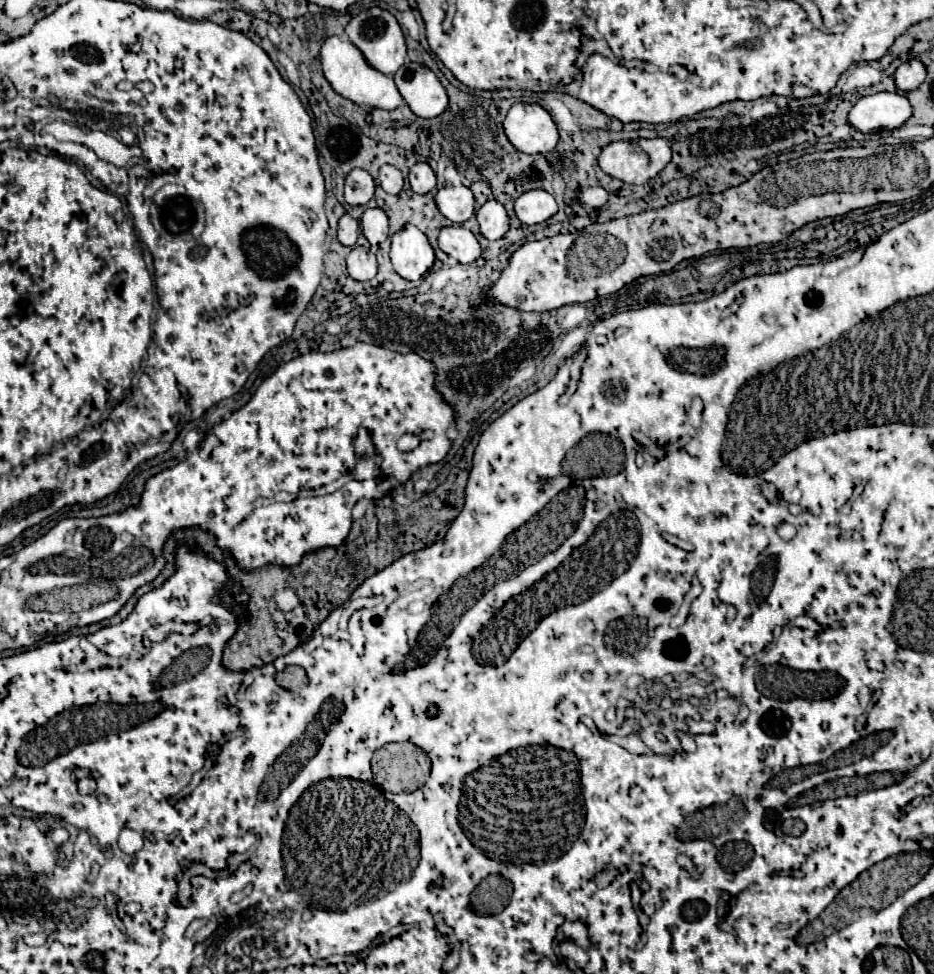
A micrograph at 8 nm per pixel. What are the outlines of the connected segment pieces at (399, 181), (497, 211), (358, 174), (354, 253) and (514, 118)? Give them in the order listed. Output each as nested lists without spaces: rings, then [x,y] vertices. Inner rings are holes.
[[[383,165],[379,169],[379,183],[381,187],[391,193],[391,195],[397,195],[401,189],[403,189],[403,175],[397,167],[393,165]]]
[[[487,201],[477,209],[477,221],[485,239],[501,239],[509,231],[509,217],[499,201]]]
[[[353,169],[345,177],[345,201],[349,205],[367,205],[375,195],[375,181],[365,169]]]
[[[353,247],[347,255],[347,271],[357,281],[369,281],[377,275],[377,261],[365,247]]]
[[[515,103],[503,121],[503,129],[511,145],[521,153],[547,153],[559,141],[551,115],[535,103]]]

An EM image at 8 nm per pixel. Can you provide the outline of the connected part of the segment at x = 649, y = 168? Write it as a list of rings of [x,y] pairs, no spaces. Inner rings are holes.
[[[665,139],[615,141],[603,147],[597,161],[607,175],[623,183],[645,185],[671,161],[671,147]]]

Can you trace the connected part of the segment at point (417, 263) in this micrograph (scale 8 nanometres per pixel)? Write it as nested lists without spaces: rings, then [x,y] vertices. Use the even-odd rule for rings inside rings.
[[[405,225],[391,239],[393,269],[407,281],[419,281],[433,265],[435,255],[429,239],[415,225]]]

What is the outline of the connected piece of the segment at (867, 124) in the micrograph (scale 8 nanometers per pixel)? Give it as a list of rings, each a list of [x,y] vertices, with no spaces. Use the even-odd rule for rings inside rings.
[[[875,93],[861,97],[849,111],[847,121],[861,133],[897,129],[911,117],[911,105],[901,93]]]

